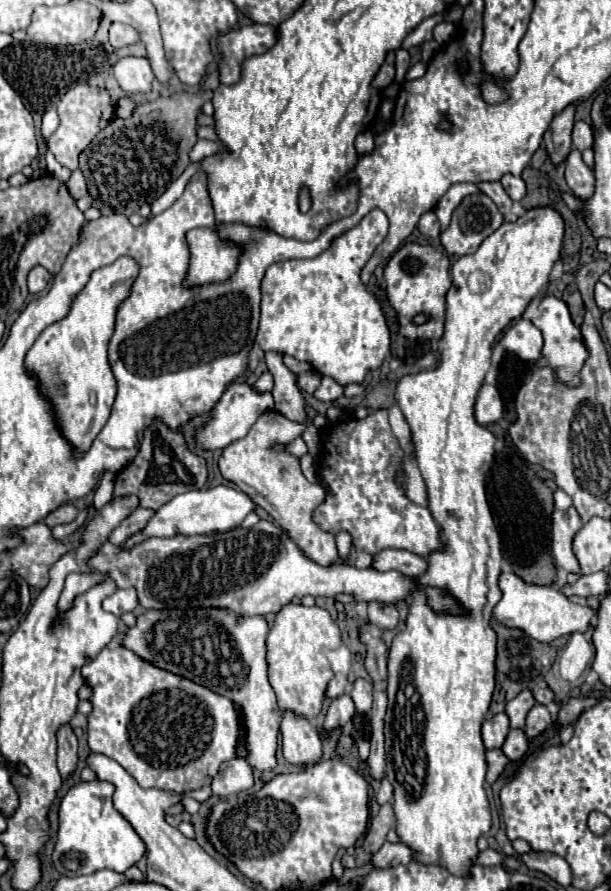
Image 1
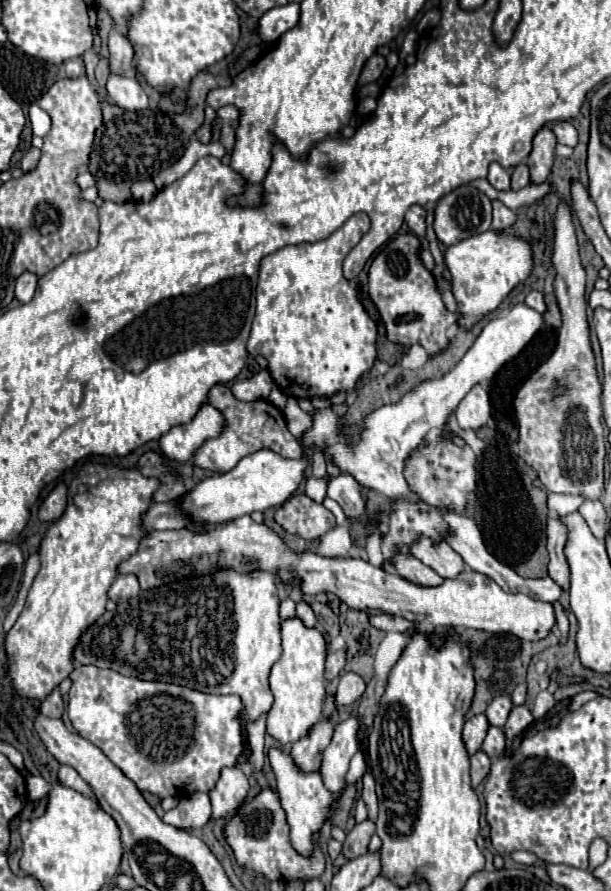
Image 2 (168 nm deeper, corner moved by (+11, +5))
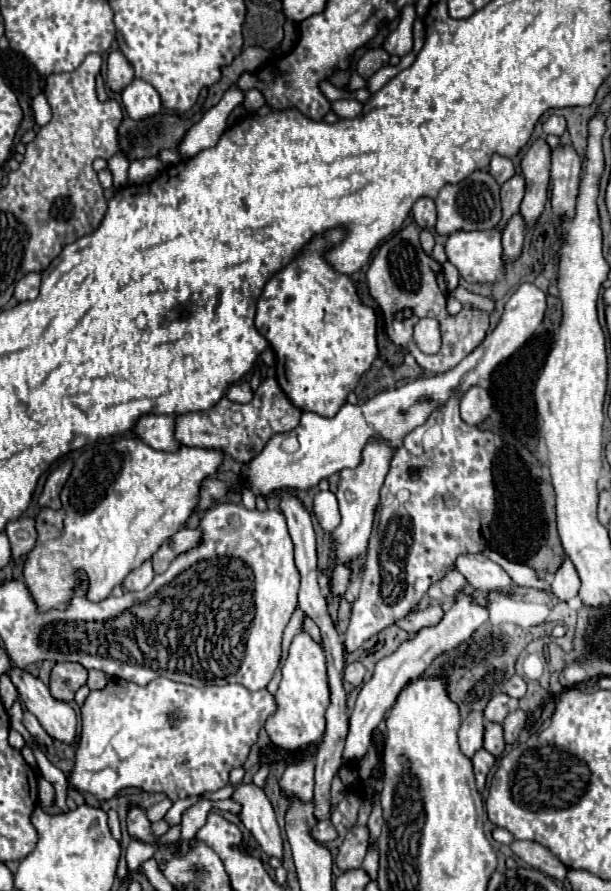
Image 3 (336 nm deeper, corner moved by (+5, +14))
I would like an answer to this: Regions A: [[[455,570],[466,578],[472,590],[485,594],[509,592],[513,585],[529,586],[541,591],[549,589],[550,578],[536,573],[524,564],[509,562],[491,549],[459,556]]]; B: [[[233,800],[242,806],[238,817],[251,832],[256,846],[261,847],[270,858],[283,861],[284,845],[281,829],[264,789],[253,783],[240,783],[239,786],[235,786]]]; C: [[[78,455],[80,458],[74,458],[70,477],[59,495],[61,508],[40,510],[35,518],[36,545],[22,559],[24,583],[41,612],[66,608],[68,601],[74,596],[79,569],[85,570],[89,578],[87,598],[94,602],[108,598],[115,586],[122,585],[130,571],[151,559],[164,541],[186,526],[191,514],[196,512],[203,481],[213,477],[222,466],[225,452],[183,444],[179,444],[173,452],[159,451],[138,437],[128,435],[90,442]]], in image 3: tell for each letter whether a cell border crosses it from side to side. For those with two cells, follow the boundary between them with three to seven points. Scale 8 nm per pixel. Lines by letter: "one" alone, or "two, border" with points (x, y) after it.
A: two, border (480, 553), (495, 561), (504, 570), (513, 584)
B: one
C: one

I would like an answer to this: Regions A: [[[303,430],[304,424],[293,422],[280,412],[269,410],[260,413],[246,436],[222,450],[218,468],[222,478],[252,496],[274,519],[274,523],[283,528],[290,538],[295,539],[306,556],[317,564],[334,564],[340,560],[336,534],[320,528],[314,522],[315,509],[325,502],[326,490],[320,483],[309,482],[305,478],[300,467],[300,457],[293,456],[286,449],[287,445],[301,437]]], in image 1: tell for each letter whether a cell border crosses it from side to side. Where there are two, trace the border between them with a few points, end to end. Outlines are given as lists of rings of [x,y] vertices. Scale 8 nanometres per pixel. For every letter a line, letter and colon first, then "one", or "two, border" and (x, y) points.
A: one

